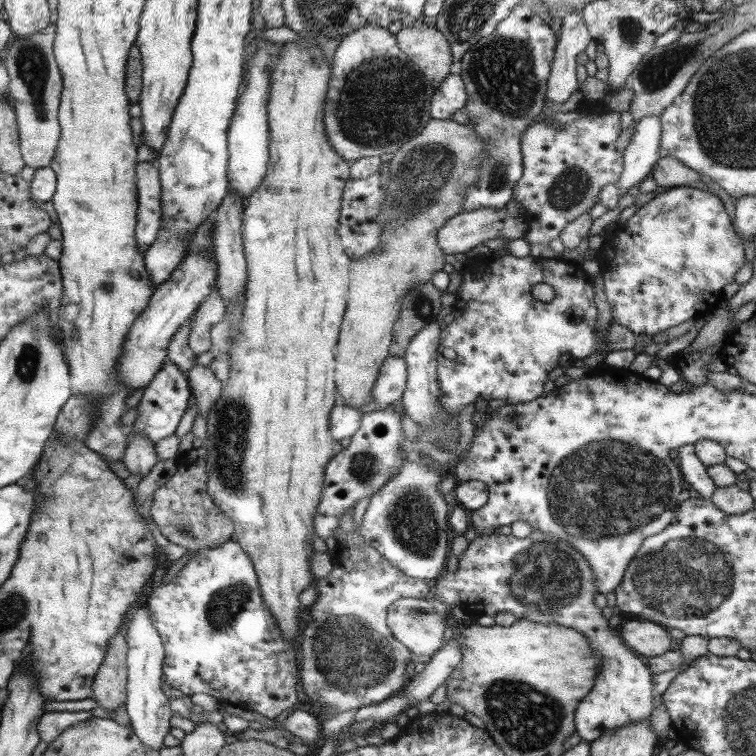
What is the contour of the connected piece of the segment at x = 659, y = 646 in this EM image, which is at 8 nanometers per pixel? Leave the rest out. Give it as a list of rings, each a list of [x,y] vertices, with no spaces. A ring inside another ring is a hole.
[[[639,619],[625,621],[619,631],[625,646],[629,646],[642,657],[652,657],[663,654],[671,648],[669,636],[657,623]]]

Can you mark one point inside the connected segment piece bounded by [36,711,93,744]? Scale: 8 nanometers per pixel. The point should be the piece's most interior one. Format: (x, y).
(52, 724)

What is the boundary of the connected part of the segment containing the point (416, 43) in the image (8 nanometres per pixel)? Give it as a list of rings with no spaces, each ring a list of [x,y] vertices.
[[[415,22],[411,28],[401,28],[395,39],[409,62],[418,66],[431,88],[437,90],[450,74],[453,61],[451,47],[444,36],[435,27]]]

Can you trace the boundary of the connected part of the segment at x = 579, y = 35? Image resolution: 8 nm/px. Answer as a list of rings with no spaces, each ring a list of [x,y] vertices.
[[[571,11],[562,18],[559,40],[549,64],[548,93],[545,99],[563,104],[578,90],[575,76],[576,56],[583,52],[590,40],[581,11]]]

